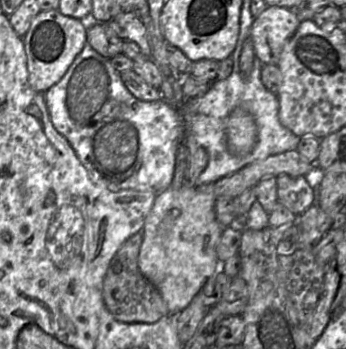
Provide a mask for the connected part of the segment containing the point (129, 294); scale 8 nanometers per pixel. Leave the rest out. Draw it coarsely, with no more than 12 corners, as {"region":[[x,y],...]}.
{"region":[[142,231],[128,238],[103,279],[104,304],[119,322],[169,314],[139,270]]}

